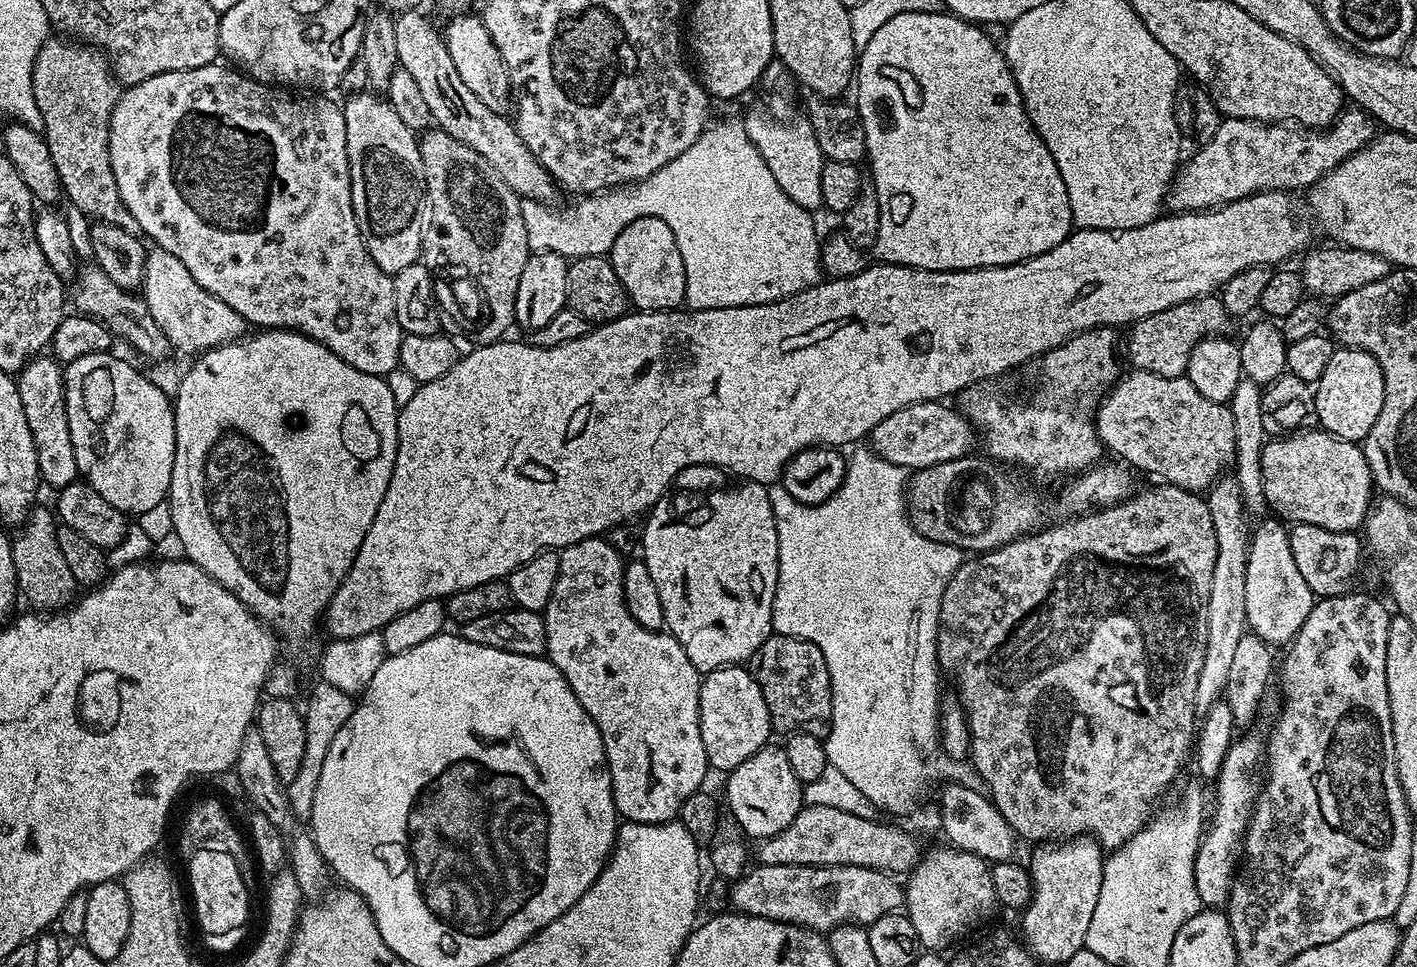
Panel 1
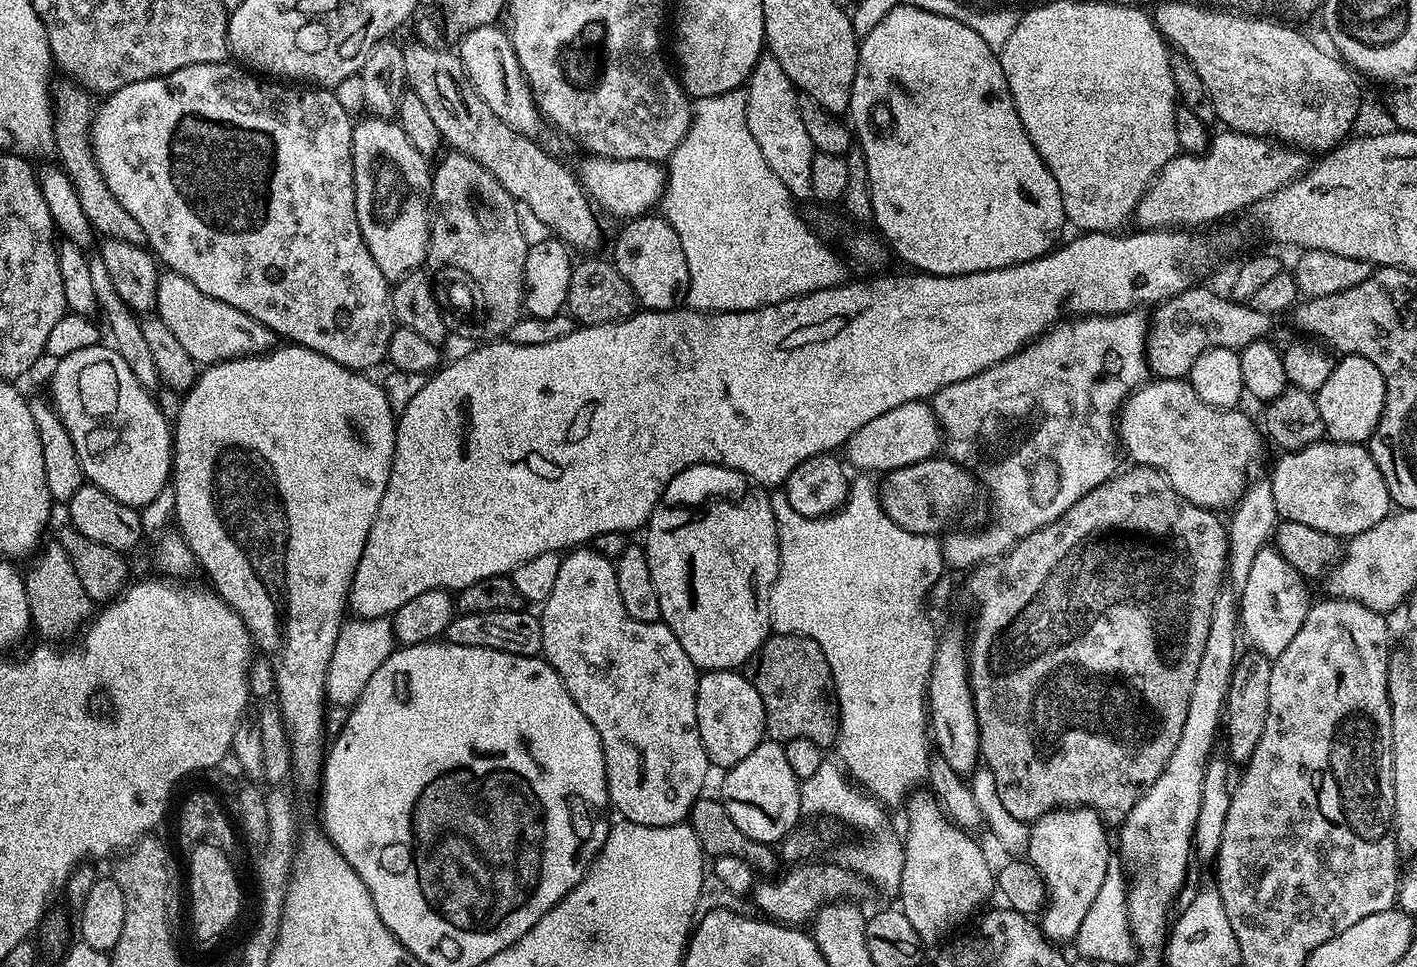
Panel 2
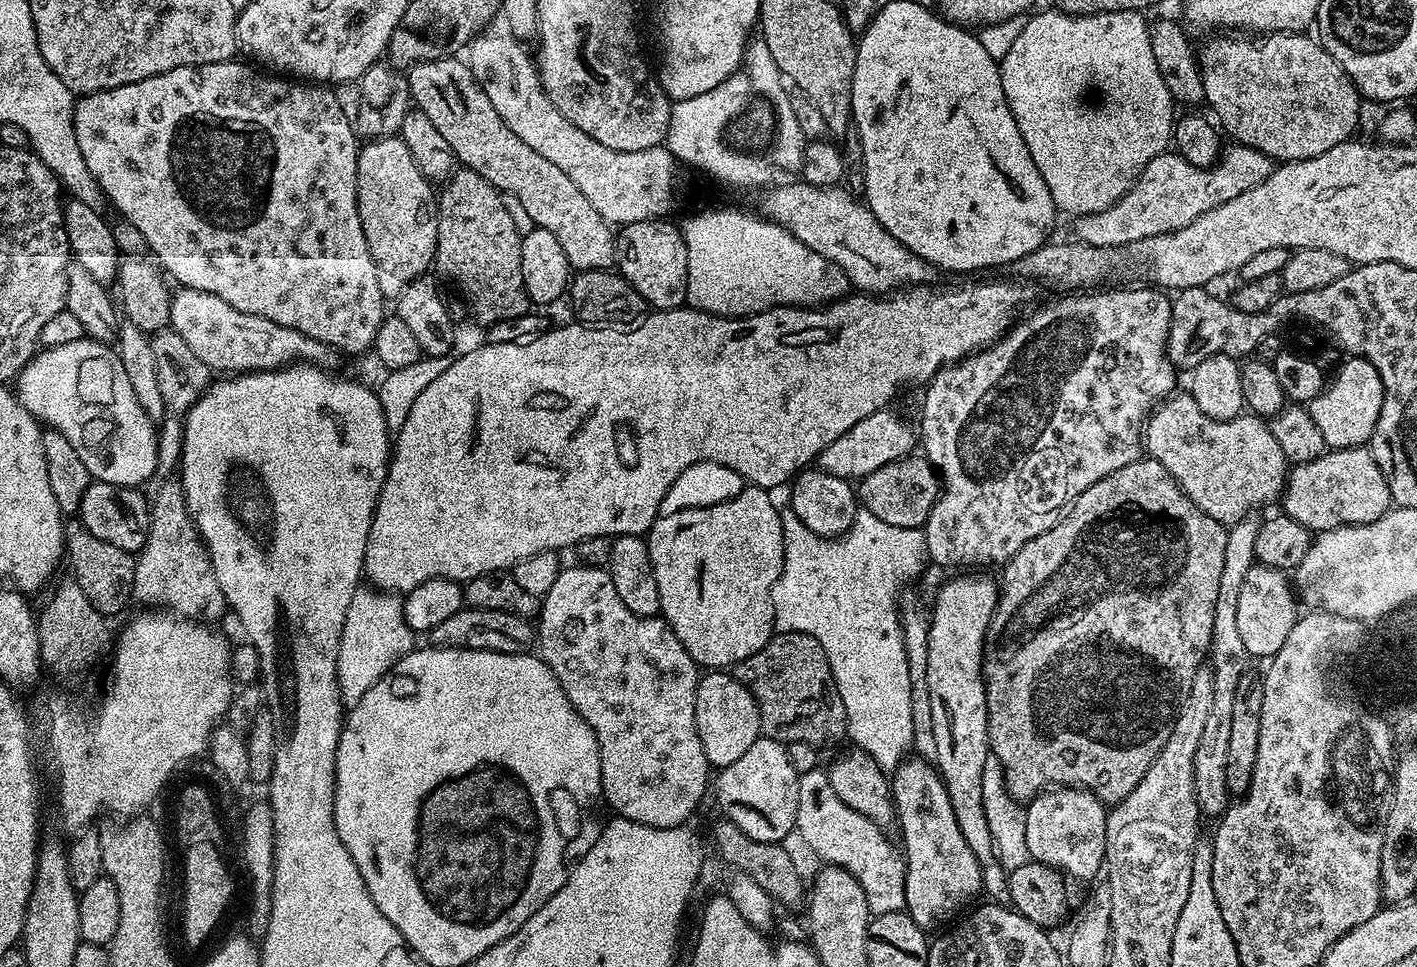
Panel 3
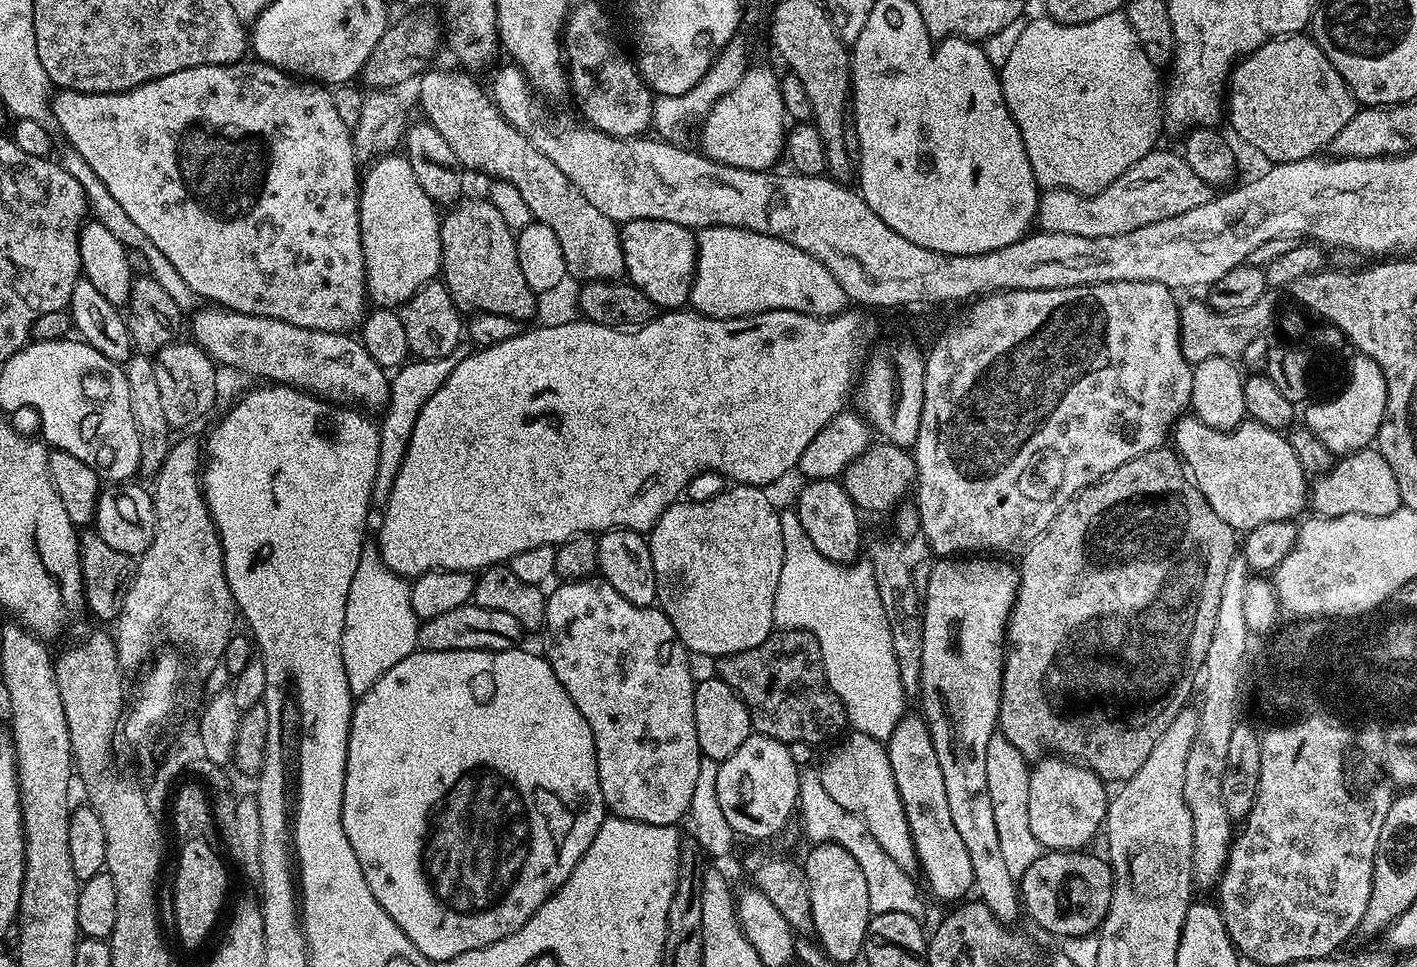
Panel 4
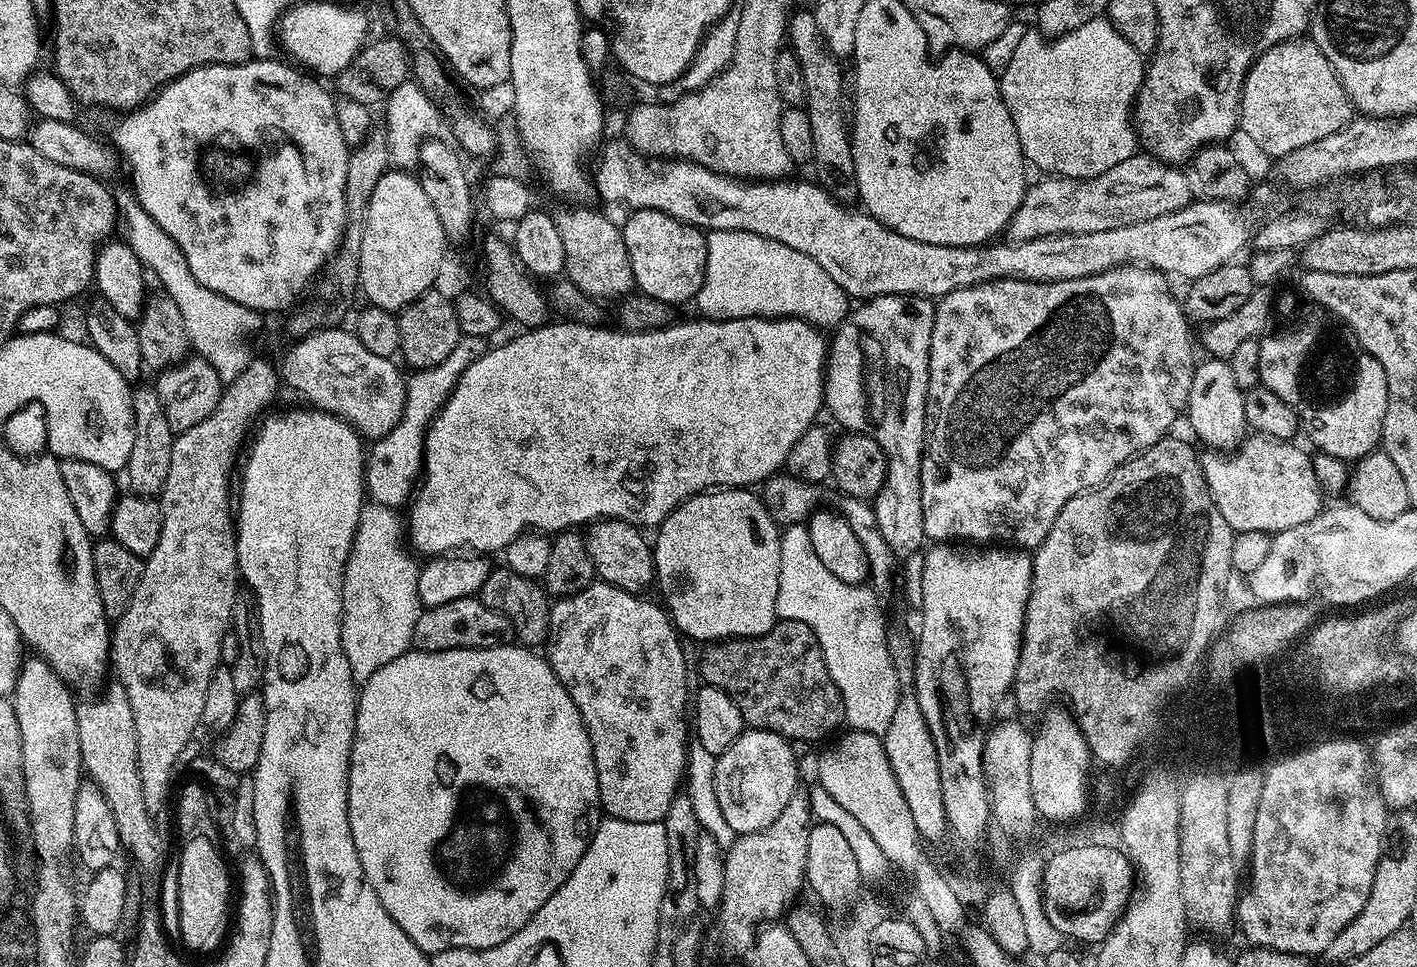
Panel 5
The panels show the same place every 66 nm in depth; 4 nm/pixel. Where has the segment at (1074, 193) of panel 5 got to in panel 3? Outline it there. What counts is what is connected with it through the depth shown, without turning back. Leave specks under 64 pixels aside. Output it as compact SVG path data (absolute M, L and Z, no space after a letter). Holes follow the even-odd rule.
M1229 143L1221 151L1220 159L1210 168L1190 166L1186 158L1172 150L1155 156L1142 170L1132 189L1114 206L1101 212L1075 217L1075 239L1081 244L1098 246L1099 248L1121 248L1130 242L1148 238L1154 234L1173 232L1206 214L1206 210L1214 210L1214 206L1222 206L1222 202L1230 202L1230 198L1238 198L1250 186L1258 186L1273 172L1274 161L1269 156L1254 150L1245 144Z

